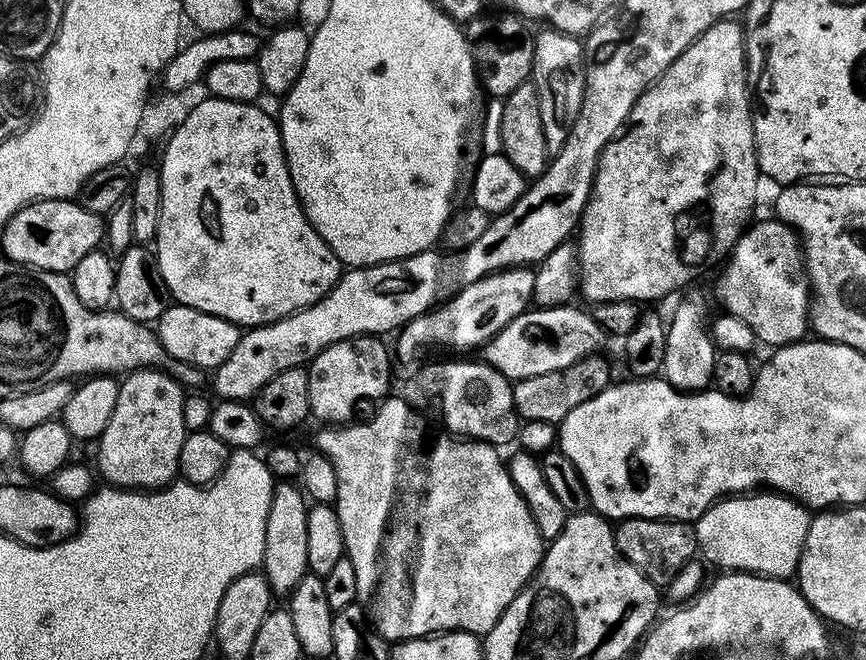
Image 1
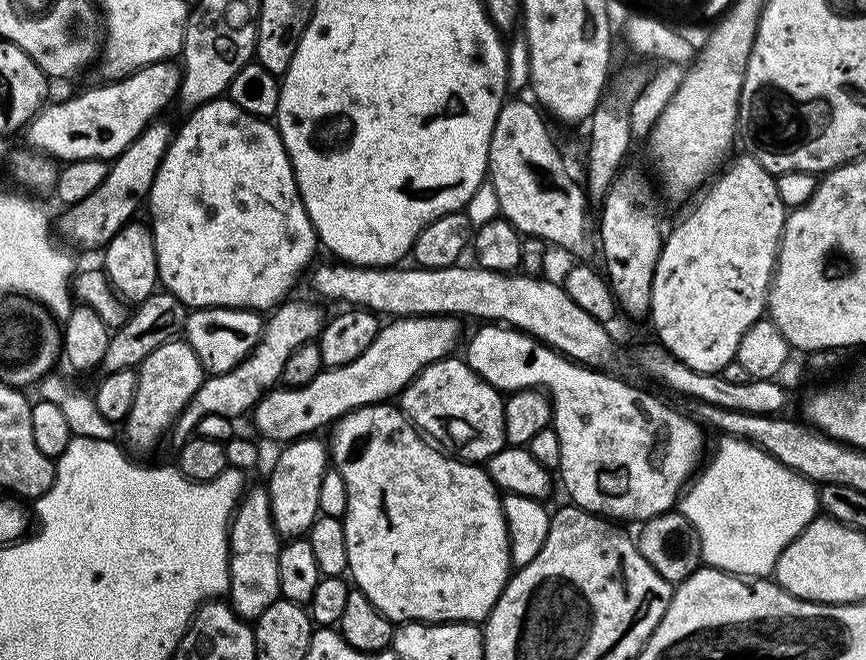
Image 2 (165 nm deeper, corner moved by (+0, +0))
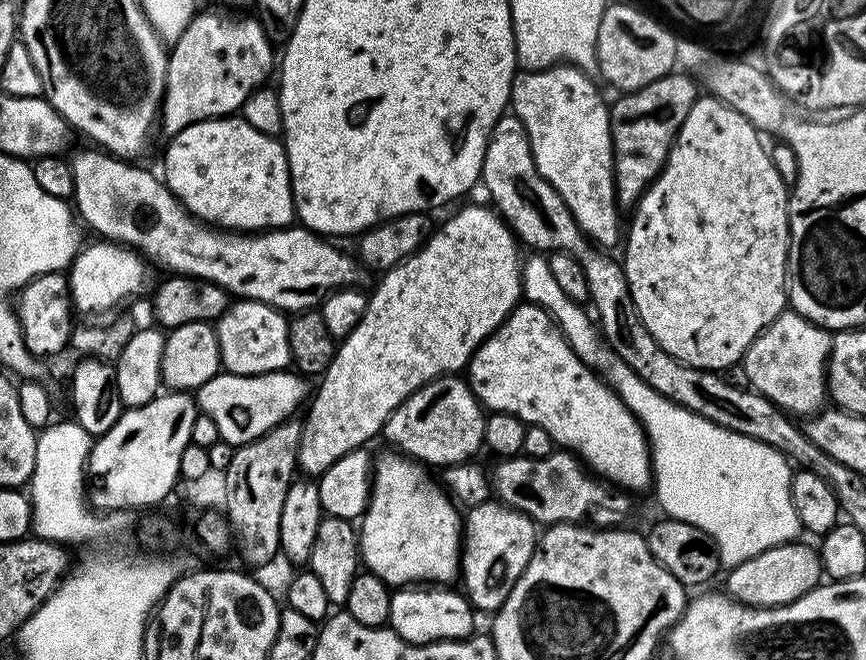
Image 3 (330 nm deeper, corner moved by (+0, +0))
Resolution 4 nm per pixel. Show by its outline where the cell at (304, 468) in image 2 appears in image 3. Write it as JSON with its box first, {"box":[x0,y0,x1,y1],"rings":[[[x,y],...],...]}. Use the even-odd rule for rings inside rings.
{"box":[296,204,522,478],"rings":[[[468,204],[465,208],[460,208],[444,225],[439,225],[438,230],[433,231],[432,235],[425,239],[420,245],[419,250],[412,256],[407,256],[401,264],[396,264],[389,268],[387,272],[379,277],[380,285],[368,296],[366,314],[362,314],[362,322],[354,326],[354,330],[349,336],[339,341],[334,358],[330,366],[324,371],[322,379],[319,381],[320,389],[316,392],[316,397],[307,405],[308,417],[303,417],[300,429],[300,445],[296,451],[296,463],[299,471],[308,478],[318,478],[338,458],[342,458],[347,452],[355,452],[365,447],[367,440],[372,440],[375,436],[379,437],[384,430],[384,423],[394,414],[394,410],[408,400],[410,394],[417,392],[423,384],[428,384],[431,380],[437,380],[439,376],[445,374],[456,374],[461,370],[467,369],[468,362],[475,354],[477,348],[486,337],[496,331],[496,327],[514,311],[517,304],[522,300],[522,289],[520,287],[520,265],[522,263],[522,248],[516,239],[516,233],[508,227],[504,217],[496,211],[495,207],[487,206],[483,208],[480,204]]]}

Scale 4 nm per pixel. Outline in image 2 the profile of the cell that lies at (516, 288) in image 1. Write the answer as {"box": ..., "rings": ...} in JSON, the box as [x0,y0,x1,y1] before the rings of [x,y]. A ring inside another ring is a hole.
{"box":[254,316,461,442],"rings":[[[406,316],[385,323],[374,338],[374,342],[370,342],[370,346],[366,346],[366,350],[358,354],[354,362],[337,368],[325,367],[301,388],[277,386],[261,397],[254,407],[257,430],[268,440],[291,442],[311,437],[319,433],[316,432],[319,428],[327,429],[341,416],[354,411],[355,408],[365,408],[367,404],[379,404],[399,397],[408,383],[428,364],[434,363],[435,360],[443,360],[451,353],[448,351],[460,340],[460,324],[461,321],[454,316]]]}

